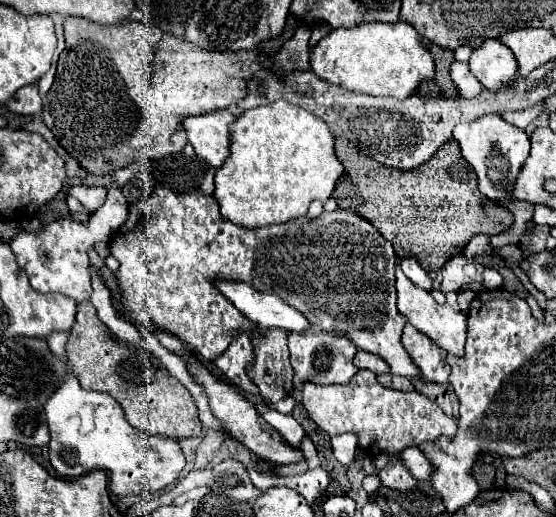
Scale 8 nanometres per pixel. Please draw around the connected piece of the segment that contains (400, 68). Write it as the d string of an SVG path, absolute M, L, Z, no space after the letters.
M369 22L331 30L311 48L311 70L337 86L371 96L407 98L423 80L431 80L435 66L417 30L407 22Z

